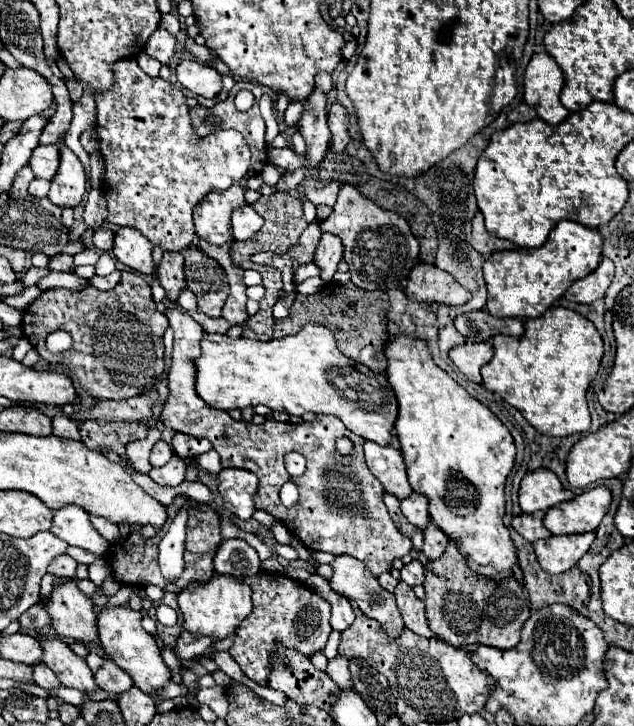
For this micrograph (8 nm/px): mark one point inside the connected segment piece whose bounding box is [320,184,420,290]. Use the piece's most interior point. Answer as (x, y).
(378, 246)

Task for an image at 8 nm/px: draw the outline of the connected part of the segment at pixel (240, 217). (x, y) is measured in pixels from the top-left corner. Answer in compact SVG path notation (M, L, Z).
M242 206L234 210L232 216L232 236L234 240L248 240L262 228L262 216L252 206Z

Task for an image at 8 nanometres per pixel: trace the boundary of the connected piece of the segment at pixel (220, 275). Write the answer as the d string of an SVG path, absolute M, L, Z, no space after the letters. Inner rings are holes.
M200 250L184 252L184 274L190 290L198 298L198 312L218 318L228 296L228 280L222 266Z

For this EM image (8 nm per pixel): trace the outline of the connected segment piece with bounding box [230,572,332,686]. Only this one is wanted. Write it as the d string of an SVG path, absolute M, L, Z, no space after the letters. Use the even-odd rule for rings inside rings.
M258 572L250 578L246 578L246 584L252 588L252 612L250 616L240 624L238 638L234 646L230 648L230 654L240 664L242 672L254 680L260 686L268 684L268 658L274 650L276 640L282 640L282 644L296 648L304 652L306 656L312 656L316 650L322 650L326 646L328 634L330 634L330 604L322 596L318 596L312 588L306 588L306 584L296 582L292 578L286 578L282 574L270 574L270 572Z

